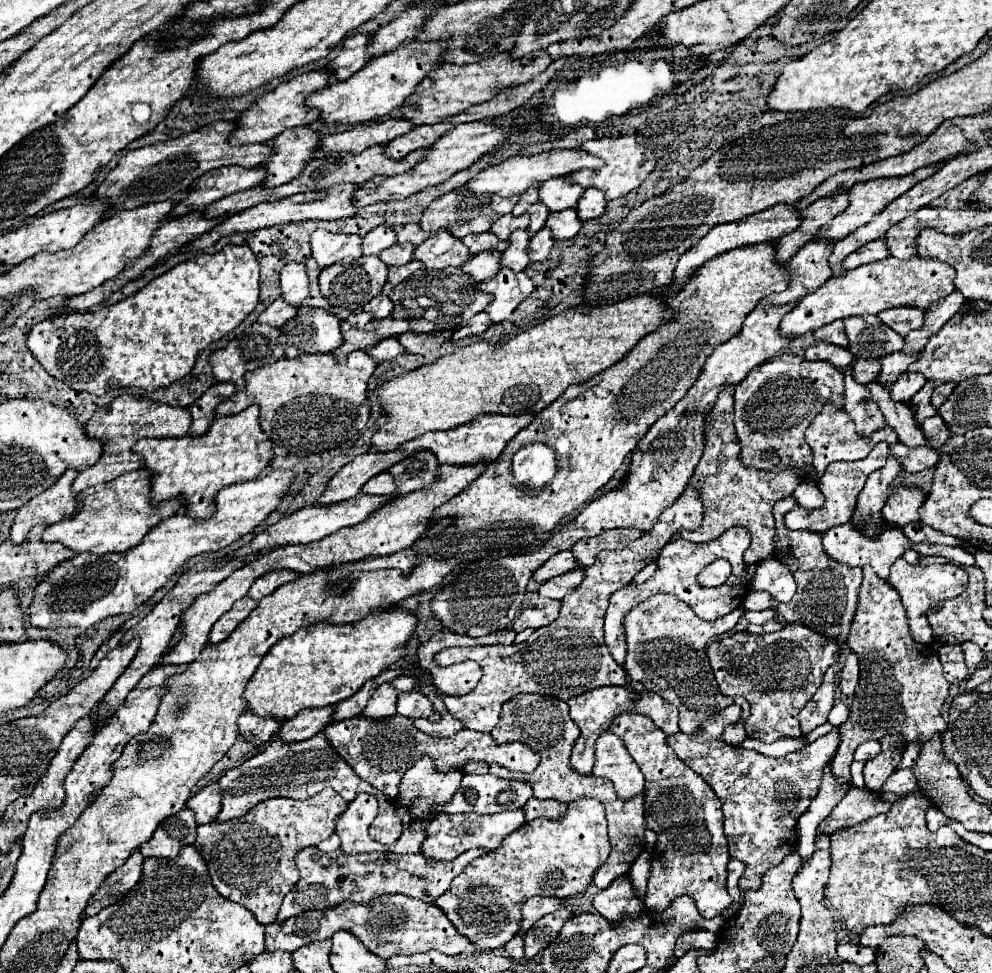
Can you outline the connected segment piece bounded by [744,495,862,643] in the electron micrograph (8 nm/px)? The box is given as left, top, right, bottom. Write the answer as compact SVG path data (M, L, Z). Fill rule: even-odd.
M790 495L778 505L774 505L774 519L776 519L776 559L790 567L798 591L788 603L780 603L770 597L766 591L752 591L744 599L744 607L750 611L762 611L762 609L774 609L780 617L784 617L788 623L802 623L808 629L814 629L816 633L822 633L826 639L846 643L854 613L858 609L858 589L862 585L862 569L854 569L848 565L842 565L834 559L830 559L824 549L820 535L814 531L790 531L784 525L784 515L796 507L796 499Z

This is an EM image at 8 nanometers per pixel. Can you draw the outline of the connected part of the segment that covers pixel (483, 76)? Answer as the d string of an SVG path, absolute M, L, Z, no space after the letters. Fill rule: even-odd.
M508 51L498 53L496 57L476 61L470 65L454 65L454 63L444 63L438 69L434 69L406 99L406 103L396 111L400 117L410 119L416 125L424 123L438 123L442 119L454 117L456 113L466 111L466 107L490 101L494 95L498 95L502 89L510 89L516 85L522 85L526 81L532 81L538 73L542 73L554 59L546 51L534 51L526 57L514 59Z

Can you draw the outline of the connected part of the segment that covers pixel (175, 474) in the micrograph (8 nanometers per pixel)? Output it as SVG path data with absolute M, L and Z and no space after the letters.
M252 405L236 415L214 419L208 433L200 437L176 439L140 439L134 453L144 457L144 467L152 473L152 503L182 499L186 515L204 519L212 515L212 503L220 489L256 479L272 459L272 443L264 439L258 423L258 407Z

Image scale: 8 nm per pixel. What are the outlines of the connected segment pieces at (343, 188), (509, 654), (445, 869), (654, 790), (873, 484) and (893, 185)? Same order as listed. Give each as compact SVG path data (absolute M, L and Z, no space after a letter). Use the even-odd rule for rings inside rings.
M346 183L346 185L336 185L328 191L320 191L318 193L308 193L308 195L294 195L294 197L286 197L280 201L268 201L262 205L254 205L246 211L234 213L232 217L228 217L226 221L222 221L218 227L214 227L210 233L206 233L204 237L198 237L196 241L192 241L190 249L206 249L212 243L216 243L222 235L230 235L230 233L238 233L238 231L254 231L254 229L264 229L264 227L272 227L272 225L282 225L282 223L294 223L294 221L308 221L308 219L342 219L342 217L352 217L356 213L354 209L354 201L350 201L350 197L354 197L354 189L358 189L358 185Z
M688 485L678 501L670 505L658 519L658 523L644 533L640 539L636 539L632 545L628 545L622 551L602 551L598 553L592 567L584 569L584 579L578 589L572 589L562 599L562 609L556 621L542 629L534 629L530 635L530 641L524 641L520 645L488 645L488 647L448 647L434 655L434 661L442 667L460 663L466 659L472 659L480 665L482 677L478 685L462 697L452 695L440 695L446 709L462 721L466 729L490 733L500 715L500 707L504 701L512 699L518 693L542 693L552 695L562 701L568 701L582 693L580 689L588 683L602 685L624 685L624 669L618 665L604 643L604 613L608 607L608 599L614 591L620 587L630 585L632 577L640 573L648 563L656 561L660 549L672 539L674 533L680 529L698 529L702 525L704 517L704 505L702 499L698 499L698 489L694 485Z
M306 847L296 853L296 865L300 869L300 881L296 887L284 897L278 921L284 921L292 915L310 911L310 909L332 909L342 901L366 903L382 893L402 893L414 899L422 899L432 905L446 889L452 879L462 873L462 869L476 857L484 855L484 849L470 849L468 853L458 855L454 861L426 861L422 853L414 855L396 855L390 851L384 853L364 853L364 855L344 855L342 851L324 853L318 847Z
M622 713L610 731L624 741L630 757L646 777L646 827L658 833L654 849L656 859L652 859L646 891L646 907L662 911L674 897L690 895L702 917L712 919L722 915L722 911L732 905L732 899L726 893L726 865L730 853L722 831L720 799L700 775L678 759L678 755L666 745L666 735L649 717Z
M890 453L888 455L888 463L870 473L868 475L868 481L864 485L864 489L860 491L858 495L858 507L856 507L856 517L854 517L854 525L858 527L862 521L870 519L872 521L866 525L866 529L862 529L866 535L876 535L880 533L882 529L886 527L894 527L892 523L886 523L882 519L882 507L884 507L884 501L886 501L886 495L888 495L888 487L892 485L892 481L902 473L902 465L898 463L898 459Z
M932 165L928 169L918 169L916 173L910 173L906 177L890 177L890 179L872 179L872 181L866 181L866 183L856 183L850 191L848 191L848 197L850 197L850 205L846 207L844 213L840 213L838 217L834 217L834 221L830 221L830 225L822 227L818 231L818 237L814 239L828 239L828 241L840 241L842 237L850 235L854 229L866 225L874 215L882 213L882 209L886 209L886 205L890 205L896 197L900 197L902 193L906 193L908 189L912 189L916 183L920 183L922 179L930 177L940 165Z

